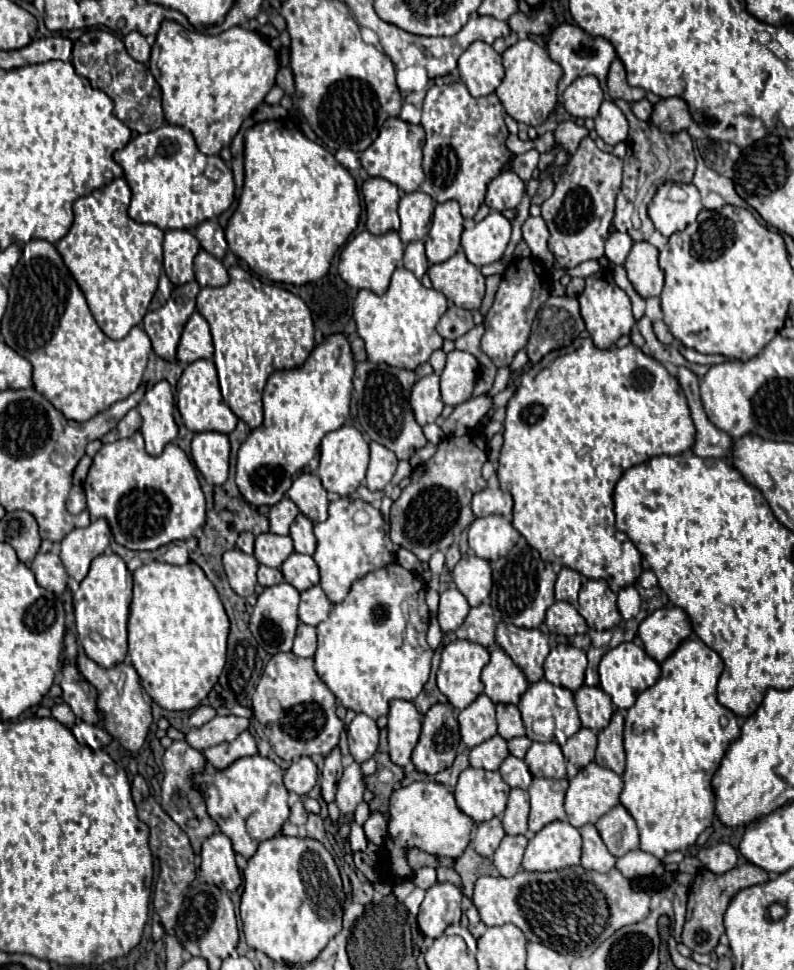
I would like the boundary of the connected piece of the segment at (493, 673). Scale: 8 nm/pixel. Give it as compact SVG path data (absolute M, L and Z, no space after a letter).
M499 646L491 652L491 660L481 672L481 682L485 694L495 704L519 704L523 692L529 688L525 674Z

